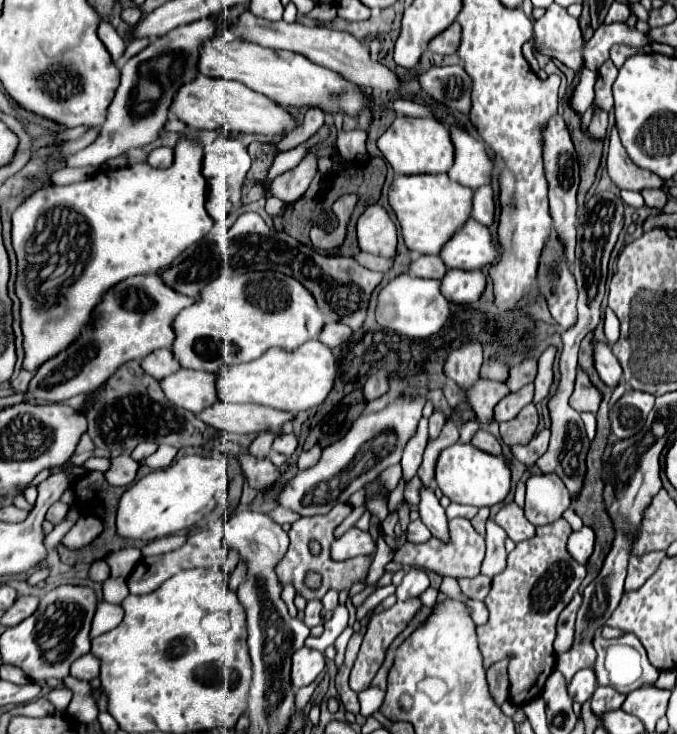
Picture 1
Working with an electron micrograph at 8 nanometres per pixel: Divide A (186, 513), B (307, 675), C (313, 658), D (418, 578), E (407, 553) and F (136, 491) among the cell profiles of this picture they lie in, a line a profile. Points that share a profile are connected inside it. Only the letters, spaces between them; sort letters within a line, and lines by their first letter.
A F
B C
D
E

